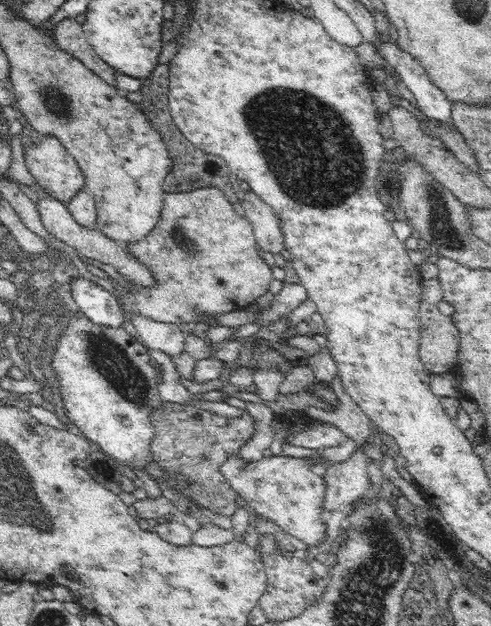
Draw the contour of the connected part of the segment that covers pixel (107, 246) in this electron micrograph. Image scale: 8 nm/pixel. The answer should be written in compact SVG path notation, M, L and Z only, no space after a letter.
M49 196L38 200L37 209L47 230L54 234L56 238L60 238L66 244L76 248L80 256L98 260L102 264L110 264L122 276L132 279L134 283L140 283L141 286L146 286L146 282L154 282L154 278L150 278L150 274L146 274L146 266L138 266L138 262L134 262L134 258L126 258L127 250L125 244L113 241L106 237L106 235L96 231L96 228L86 228L79 225L74 220L73 214L68 210L67 205L60 202L57 198Z

